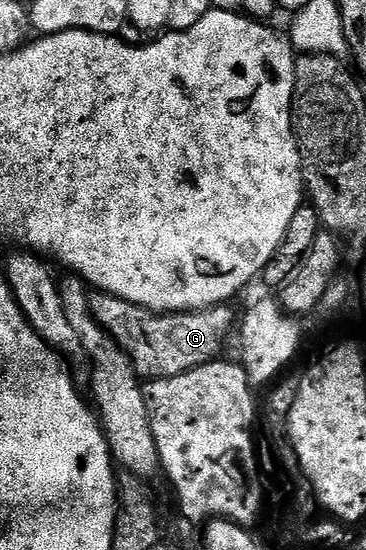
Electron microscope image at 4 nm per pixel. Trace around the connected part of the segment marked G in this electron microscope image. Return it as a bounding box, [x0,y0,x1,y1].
[88,291,232,381]

